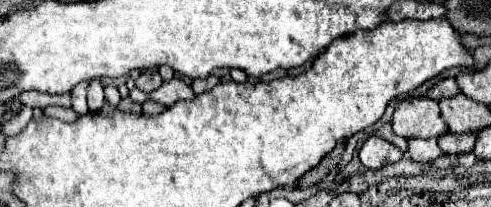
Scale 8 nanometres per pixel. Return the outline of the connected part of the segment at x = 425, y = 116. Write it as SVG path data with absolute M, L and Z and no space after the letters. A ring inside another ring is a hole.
M426 96L422 98L404 98L396 104L394 116L392 116L392 128L394 134L402 138L438 138L448 132L446 122L440 118L440 108L436 100L430 100Z

